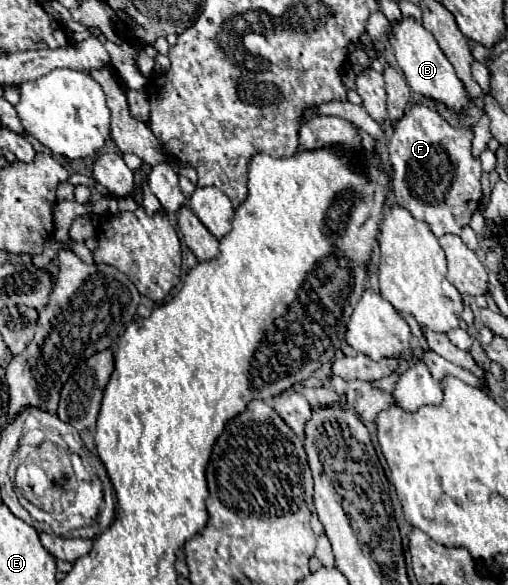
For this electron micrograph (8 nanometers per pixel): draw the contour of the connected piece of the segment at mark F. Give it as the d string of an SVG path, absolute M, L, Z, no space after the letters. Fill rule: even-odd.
M415 102L397 122L389 142L395 202L417 220L425 220L435 236L461 234L481 202L481 160L471 154L473 130L451 126L435 108Z

